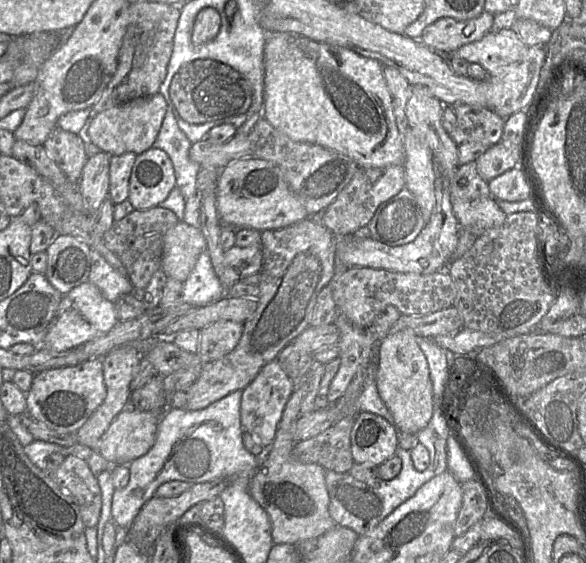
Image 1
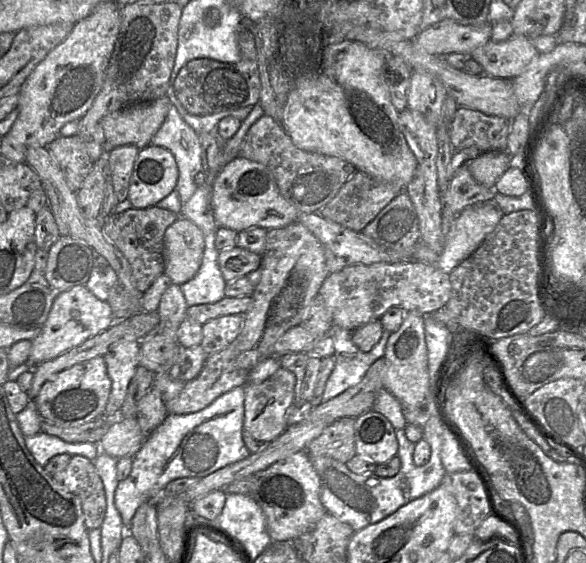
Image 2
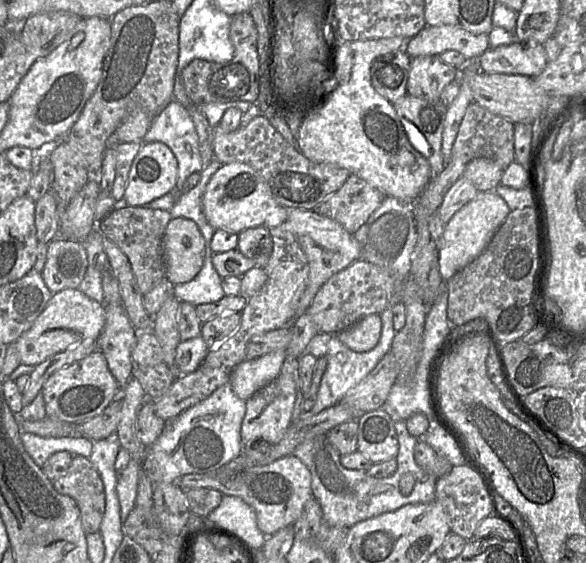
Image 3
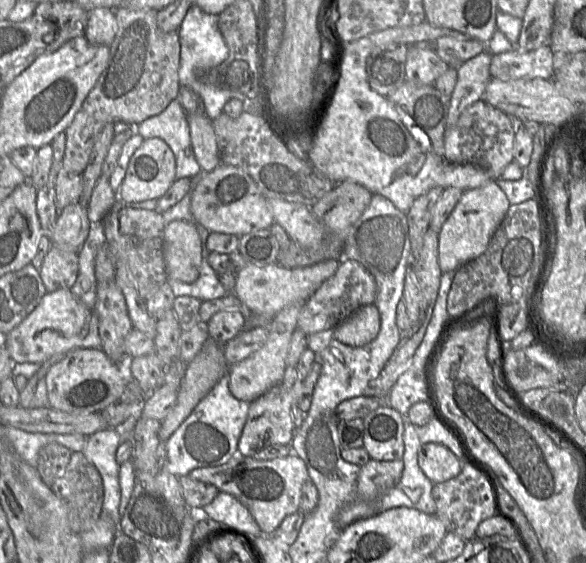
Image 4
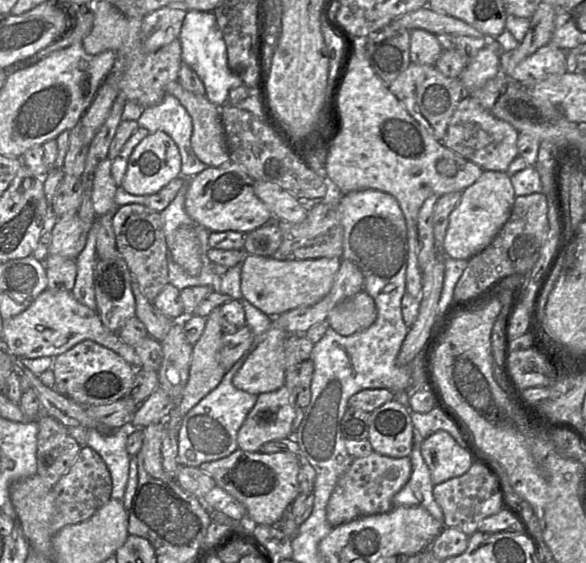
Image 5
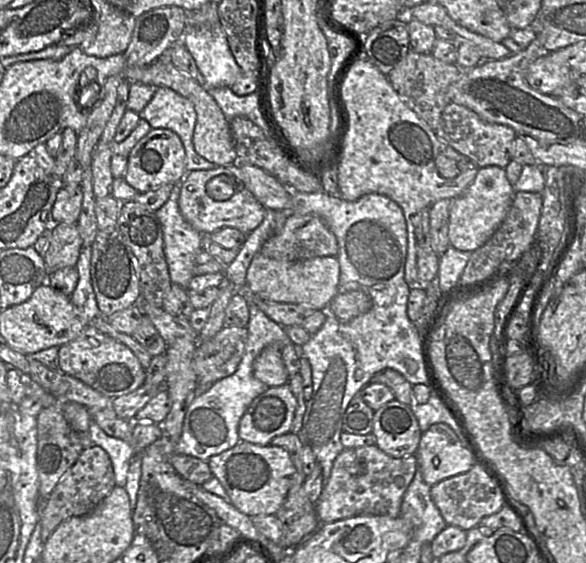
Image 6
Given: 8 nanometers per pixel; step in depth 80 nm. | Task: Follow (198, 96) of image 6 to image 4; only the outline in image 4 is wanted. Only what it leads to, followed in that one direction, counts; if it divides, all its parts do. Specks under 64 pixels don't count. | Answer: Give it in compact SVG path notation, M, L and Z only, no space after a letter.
M188 114L191 143L203 172L210 172L221 164L213 120L205 114Z

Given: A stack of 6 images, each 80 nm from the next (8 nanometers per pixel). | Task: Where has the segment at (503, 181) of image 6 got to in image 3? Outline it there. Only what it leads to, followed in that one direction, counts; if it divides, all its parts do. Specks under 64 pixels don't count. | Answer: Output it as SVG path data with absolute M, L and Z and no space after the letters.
M491 190L481 192L453 215L445 224L438 257L438 269L444 281L448 281L485 250L509 212L510 208L506 201Z

